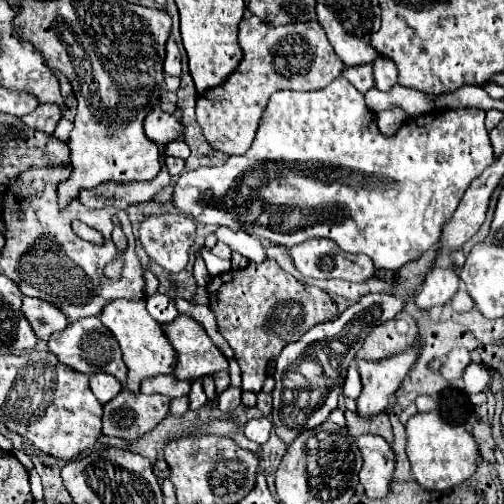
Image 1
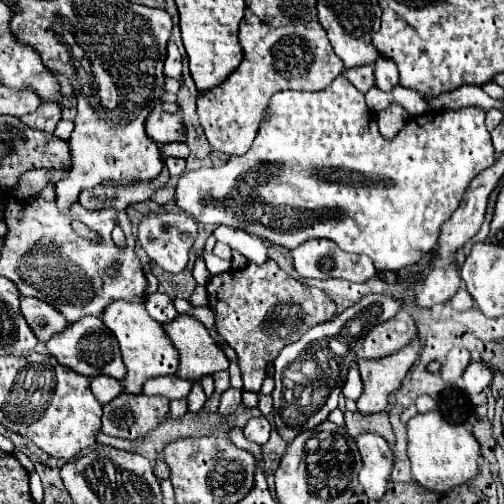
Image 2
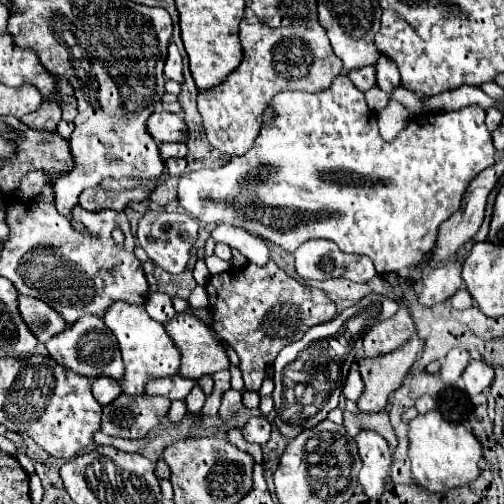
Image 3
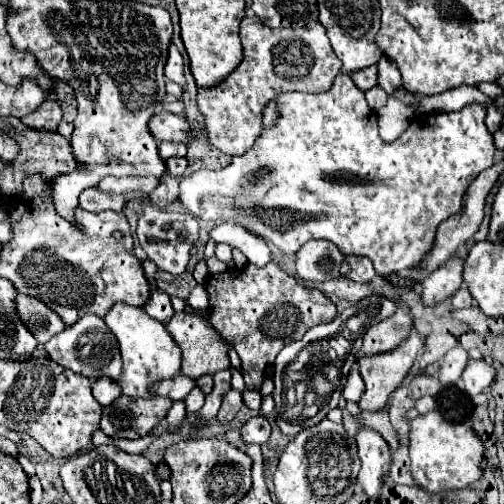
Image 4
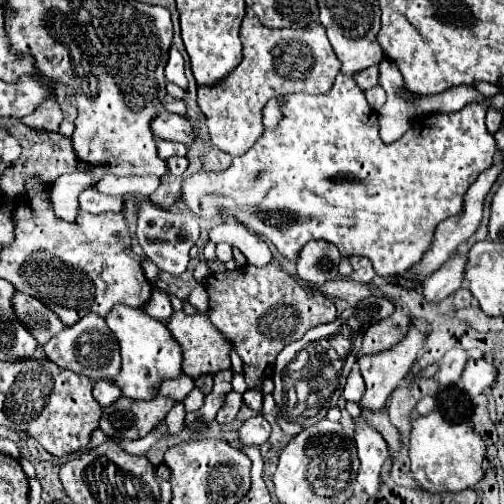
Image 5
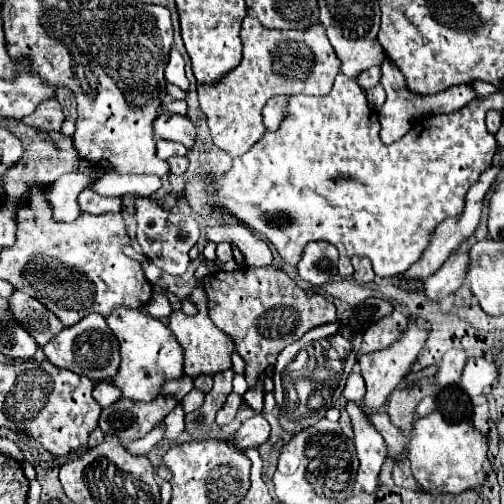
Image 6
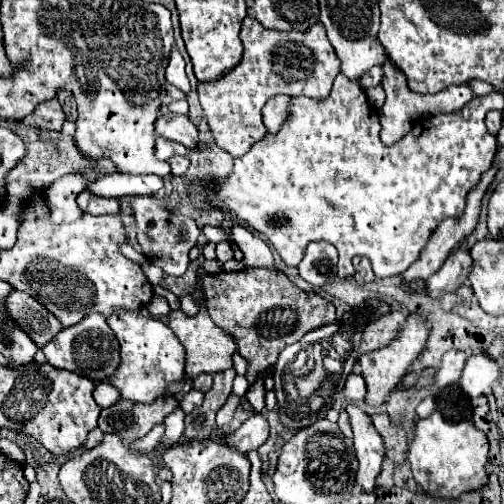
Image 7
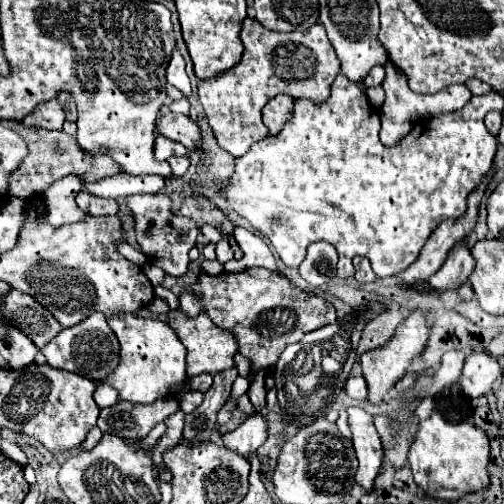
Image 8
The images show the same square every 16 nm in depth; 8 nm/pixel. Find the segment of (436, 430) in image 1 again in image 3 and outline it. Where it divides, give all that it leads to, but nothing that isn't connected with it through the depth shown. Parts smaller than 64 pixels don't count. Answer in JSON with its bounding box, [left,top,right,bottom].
[408,412,484,492]

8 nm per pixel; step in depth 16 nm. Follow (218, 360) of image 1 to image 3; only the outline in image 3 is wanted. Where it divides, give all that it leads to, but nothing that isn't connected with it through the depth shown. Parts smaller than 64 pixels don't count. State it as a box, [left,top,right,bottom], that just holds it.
[166,314,230,380]

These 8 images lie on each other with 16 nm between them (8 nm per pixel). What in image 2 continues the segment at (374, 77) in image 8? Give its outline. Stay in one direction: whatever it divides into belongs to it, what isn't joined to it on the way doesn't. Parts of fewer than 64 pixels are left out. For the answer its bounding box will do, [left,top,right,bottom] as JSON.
[344,66,376,92]

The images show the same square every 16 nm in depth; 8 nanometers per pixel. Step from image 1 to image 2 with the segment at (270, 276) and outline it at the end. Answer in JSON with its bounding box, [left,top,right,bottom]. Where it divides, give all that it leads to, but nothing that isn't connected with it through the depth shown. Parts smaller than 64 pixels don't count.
[206,260,336,392]

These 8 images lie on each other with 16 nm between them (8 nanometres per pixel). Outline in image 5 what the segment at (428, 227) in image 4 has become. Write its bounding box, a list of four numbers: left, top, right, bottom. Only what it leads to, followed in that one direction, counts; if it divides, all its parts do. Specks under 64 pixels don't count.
[182,74,498,277]

